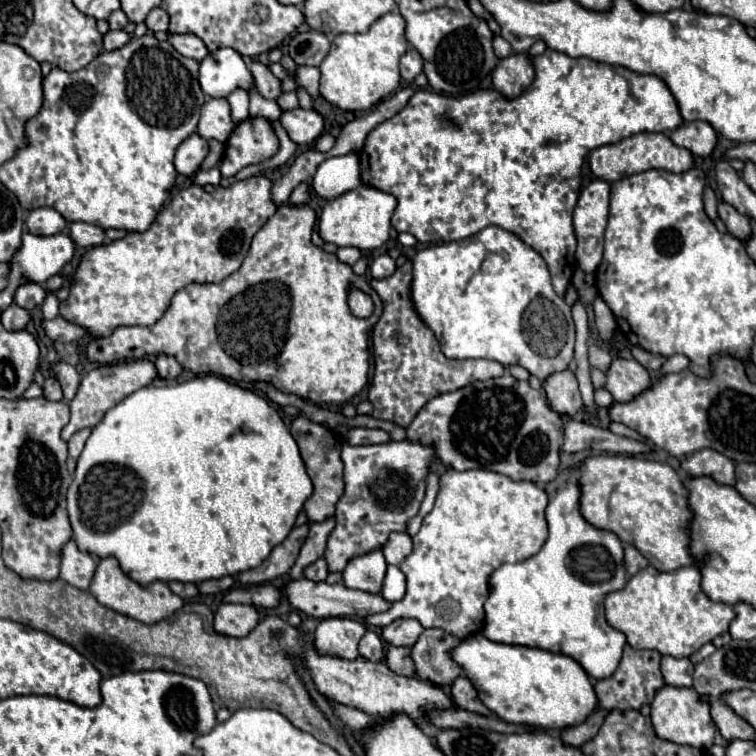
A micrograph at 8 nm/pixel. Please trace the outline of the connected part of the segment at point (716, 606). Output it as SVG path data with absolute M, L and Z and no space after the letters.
M648 565L644 571L638 571L634 577L630 577L630 581L626 583L622 591L614 591L606 595L604 609L606 609L606 621L614 629L622 631L632 647L656 649L662 655L672 655L672 657L688 657L696 653L702 645L710 643L714 637L728 631L728 625L732 623L732 619L736 619L736 613L732 611L730 605L716 603L702 593L700 571L696 567L680 567L680 569L664 573Z

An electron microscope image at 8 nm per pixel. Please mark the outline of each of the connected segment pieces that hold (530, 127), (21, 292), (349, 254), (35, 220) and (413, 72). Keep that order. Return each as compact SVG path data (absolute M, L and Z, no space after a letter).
M546 49L542 55L534 57L534 69L536 69L536 77L534 77L532 85L514 99L504 97L496 89L480 89L480 91L474 91L474 93L468 93L462 97L452 97L452 95L442 95L442 93L428 91L428 89L418 89L400 113L396 113L392 119L380 123L376 129L372 129L368 133L362 153L360 153L360 177L362 177L364 185L388 191L398 199L396 211L392 215L392 227L396 231L412 233L420 243L460 241L460 239L476 235L478 231L482 231L488 225L496 225L496 227L502 227L502 229L514 233L528 247L532 247L536 253L540 253L540 257L546 261L546 265L550 269L554 291L560 297L564 297L568 285L572 283L574 271L576 271L576 259L574 259L576 235L574 235L574 227L572 227L572 209L574 209L578 193L580 193L580 167L582 167L586 155L596 147L602 147L608 143L618 143L620 139L626 139L628 135L636 135L642 131L656 131L656 133L674 131L680 125L682 117L678 111L678 103L672 97L670 89L656 75L636 75L624 67L596 63L592 59L572 59L554 49Z
M40 283L38 285L20 285L14 293L14 301L28 311L42 305L44 297L46 297L46 289Z
M340 247L340 249L336 251L336 255L338 255L338 259L340 259L342 263L354 265L354 263L360 259L362 253L360 253L356 247Z
M40 207L30 211L26 219L28 231L34 235L56 235L66 229L66 221L58 211L52 211L50 207Z
M408 49L402 59L400 59L400 73L402 73L402 79L406 81L412 81L420 71L422 71L422 55L416 51L416 49Z

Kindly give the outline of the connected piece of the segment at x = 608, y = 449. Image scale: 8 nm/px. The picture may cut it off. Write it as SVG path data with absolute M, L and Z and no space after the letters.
M568 419L564 425L564 443L562 451L566 453L578 453L584 449L592 451L604 451L604 453L626 453L626 455L636 455L636 453L648 453L650 445L640 443L634 439L618 437L608 429L596 427L588 421L576 421Z

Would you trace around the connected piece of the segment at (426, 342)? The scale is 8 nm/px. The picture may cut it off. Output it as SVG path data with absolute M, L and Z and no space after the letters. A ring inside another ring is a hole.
M406 261L402 267L398 267L396 273L390 275L388 279L370 281L372 289L380 295L380 299L384 303L384 311L372 331L376 369L374 369L370 387L368 387L368 399L374 405L374 413L372 413L374 417L394 421L402 427L408 427L412 423L412 419L416 417L416 413L436 395L456 391L474 381L500 377L506 371L500 363L488 361L488 359L464 359L464 361L448 359L440 351L440 345L438 345L434 333L420 321L420 317L416 315L416 311L412 307L410 281L412 281L410 261ZM402 361L406 363L404 373L398 373ZM408 387L412 387L412 391Z

